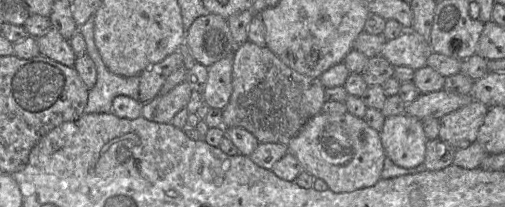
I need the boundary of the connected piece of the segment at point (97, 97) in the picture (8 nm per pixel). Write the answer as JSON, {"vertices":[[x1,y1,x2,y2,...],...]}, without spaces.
{"vertices":[[94,16,79,27,86,42,86,54,95,63,97,81,89,89,84,113,111,113,115,97,124,95,139,100,139,76,124,77,116,75,105,66,94,41]]}

